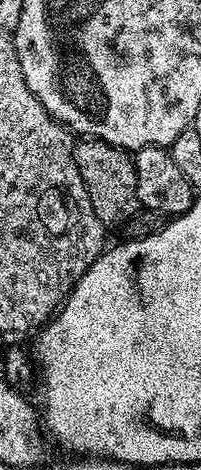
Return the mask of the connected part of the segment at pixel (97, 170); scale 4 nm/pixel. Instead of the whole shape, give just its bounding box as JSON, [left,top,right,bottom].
[72,138,141,226]

